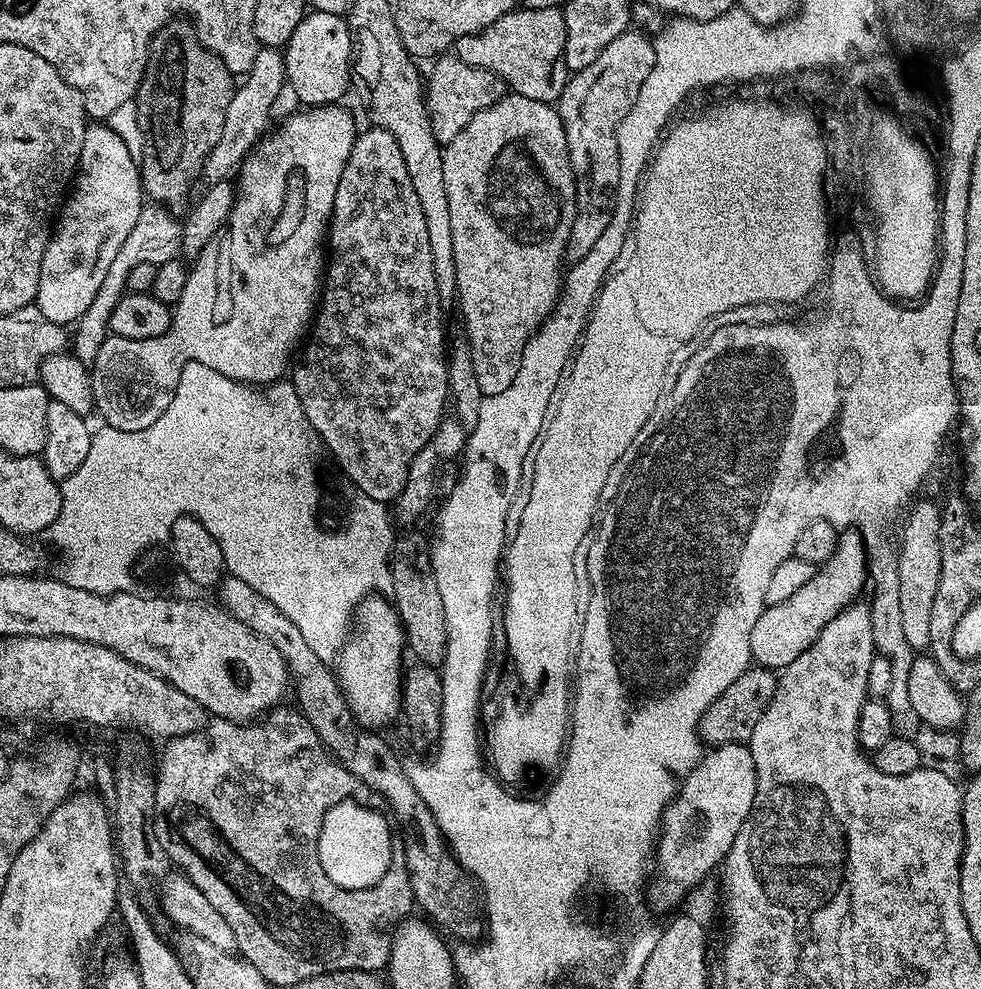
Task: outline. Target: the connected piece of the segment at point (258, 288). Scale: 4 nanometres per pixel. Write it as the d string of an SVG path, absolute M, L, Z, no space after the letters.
M339 103L321 104L319 106L308 106L303 110L293 112L281 123L284 125L277 132L275 130L269 131L245 157L243 164L238 169L239 176L241 175L240 184L238 180L236 203L232 206L228 223L225 224L220 235L211 244L207 244L199 256L195 257L188 274L186 290L182 290L182 298L174 306L172 327L168 329L166 334L162 334L153 340L131 340L130 338L109 334L102 342L102 346L98 346L98 354L92 359L90 365L92 399L96 402L108 400L108 408L112 411L111 427L123 432L137 432L153 424L170 406L170 402L176 393L178 378L182 374L182 370L192 360L200 360L202 366L210 366L210 370L218 370L218 374L249 386L271 386L283 377L280 375L284 371L286 371L285 373L289 371L290 365L293 363L306 333L311 329L318 311L318 301L322 296L322 277L326 272L326 233L329 231L332 219L334 194L338 194L338 182L342 178L342 170L346 170L350 150L354 146L358 135L355 118L346 109L340 107L344 106Z

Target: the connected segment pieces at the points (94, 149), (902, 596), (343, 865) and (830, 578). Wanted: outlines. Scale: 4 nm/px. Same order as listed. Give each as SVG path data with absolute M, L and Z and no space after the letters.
M89 123L86 138L82 142L80 163L74 173L74 183L59 209L40 267L34 303L38 310L42 310L42 314L46 314L46 318L50 318L50 322L72 326L82 314L86 314L90 302L94 302L94 294L98 294L98 286L102 286L102 278L106 278L106 270L110 270L110 262L114 262L114 254L118 254L118 249L122 247L122 242L126 242L130 230L134 230L134 222L138 222L138 214L145 204L137 157L126 150L126 142L122 142L122 138L118 138L118 134L114 134L107 123Z
M919 500L907 509L903 521L904 541L901 539L898 544L898 602L902 609L902 634L906 634L906 642L914 650L927 649L930 642L930 613L934 610L942 565L941 505L932 500Z
M354 798L342 800L323 813L319 832L319 864L326 871L326 876L335 885L344 889L368 889L381 880L383 874L392 864L393 831L383 813L375 811L368 805L358 803Z
M856 530L841 531L834 554L828 563L817 567L816 577L806 582L802 590L786 598L786 602L767 605L758 622L754 622L754 630L750 630L753 661L759 667L773 670L783 670L790 662L794 662L802 650L816 641L826 624L859 597L856 595L863 590L864 579L869 579L869 576L865 537Z

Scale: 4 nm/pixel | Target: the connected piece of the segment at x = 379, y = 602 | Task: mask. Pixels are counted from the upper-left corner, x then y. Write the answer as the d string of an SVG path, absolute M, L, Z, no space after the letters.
M380 594L366 597L356 607L350 621L350 631L338 653L338 683L357 725L388 724L398 716L402 708L404 654L404 627L393 601Z

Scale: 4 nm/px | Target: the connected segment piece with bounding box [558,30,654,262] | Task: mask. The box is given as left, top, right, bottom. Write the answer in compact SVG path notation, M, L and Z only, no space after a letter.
M629 30L618 34L618 38L614 38L586 70L575 73L562 90L558 111L566 130L570 164L576 175L576 217L566 253L569 261L586 258L606 226L610 226L620 173L616 131L622 118L630 114L630 106L634 106L638 90L642 90L642 82L646 82L653 66L653 41L643 31Z

